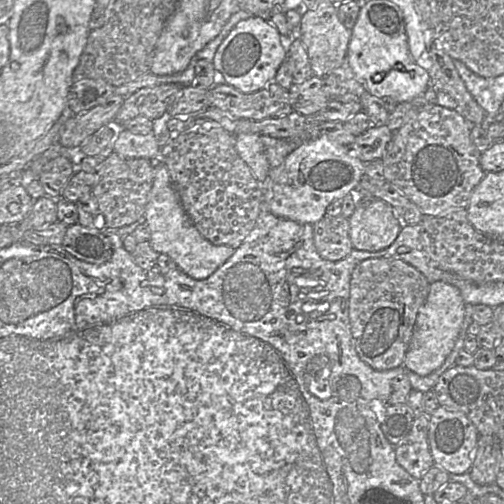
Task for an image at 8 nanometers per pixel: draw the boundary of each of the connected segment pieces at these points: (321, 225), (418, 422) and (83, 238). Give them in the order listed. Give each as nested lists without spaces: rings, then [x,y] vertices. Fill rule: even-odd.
[[[325,215],[313,224],[314,244],[319,255],[329,261],[346,258],[352,251],[349,219]]]
[[[426,414],[415,418],[409,434],[394,446],[397,463],[418,480],[434,466],[428,440],[429,419]]]
[[[78,223],[68,226],[62,247],[77,259],[91,264],[106,263],[113,254],[112,243],[104,232]]]

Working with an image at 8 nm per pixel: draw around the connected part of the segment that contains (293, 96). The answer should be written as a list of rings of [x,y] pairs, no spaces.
[[[314,75],[303,83],[293,83],[289,95],[293,110],[304,116],[319,112],[329,102],[324,79]]]

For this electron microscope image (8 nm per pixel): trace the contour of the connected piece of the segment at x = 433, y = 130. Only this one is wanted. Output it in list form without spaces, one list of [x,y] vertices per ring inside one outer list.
[[[438,104],[425,108],[394,133],[382,158],[385,179],[415,203],[424,216],[438,216],[447,211],[466,209],[474,188],[485,175],[480,165],[481,152],[470,137],[471,124],[455,109]]]

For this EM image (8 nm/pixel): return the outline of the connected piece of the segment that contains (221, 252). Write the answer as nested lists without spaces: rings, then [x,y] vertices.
[[[160,160],[155,164],[155,177],[145,210],[150,230],[150,245],[157,253],[168,255],[177,267],[190,277],[203,280],[225,263],[235,249],[228,245],[215,245],[204,238],[184,210],[173,186],[169,171]]]

